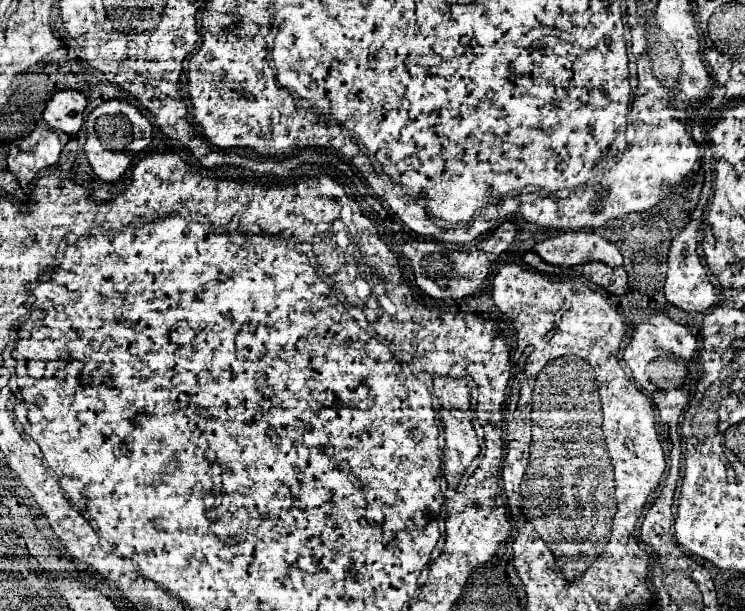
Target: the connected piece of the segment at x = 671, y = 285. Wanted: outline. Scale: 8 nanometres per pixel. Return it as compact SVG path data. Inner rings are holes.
M682 231L682 235L678 239L674 239L674 243L670 247L670 255L668 255L668 277L666 277L666 285L664 285L664 295L672 305L676 305L684 311L702 313L718 303L722 289L718 289L710 283L708 269L702 263L696 247L698 247L698 243L694 243L690 239L690 231Z

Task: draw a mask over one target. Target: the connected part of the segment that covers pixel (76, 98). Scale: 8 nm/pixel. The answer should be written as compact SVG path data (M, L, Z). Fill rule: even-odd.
M64 89L64 91L56 91L54 97L48 101L46 109L44 109L44 121L52 127L52 129L58 129L66 135L76 135L84 123L84 113L86 109L86 97L80 93L80 91L74 91L74 89Z

